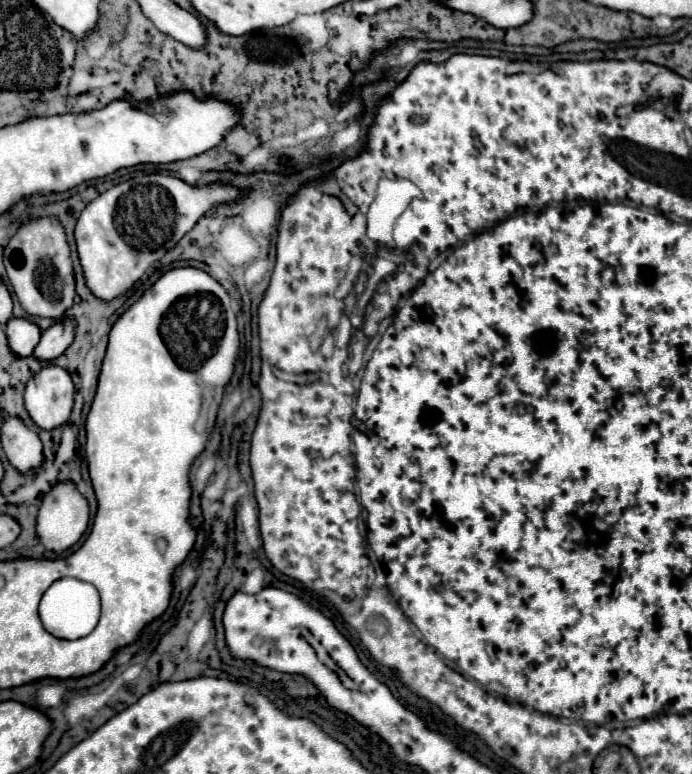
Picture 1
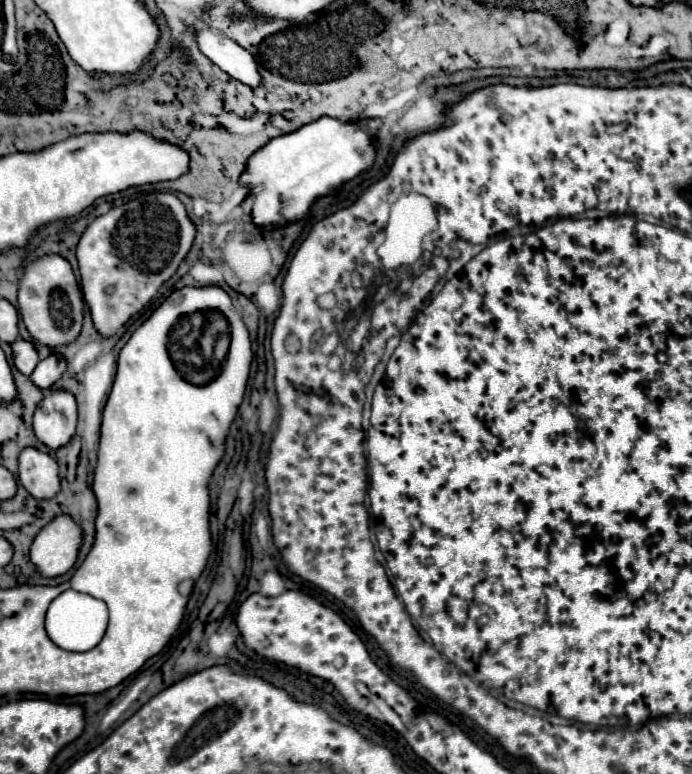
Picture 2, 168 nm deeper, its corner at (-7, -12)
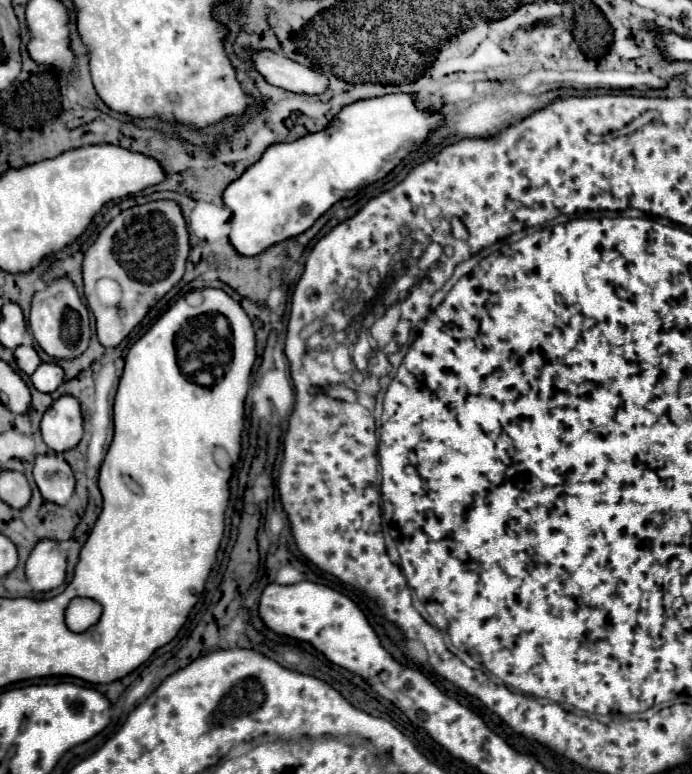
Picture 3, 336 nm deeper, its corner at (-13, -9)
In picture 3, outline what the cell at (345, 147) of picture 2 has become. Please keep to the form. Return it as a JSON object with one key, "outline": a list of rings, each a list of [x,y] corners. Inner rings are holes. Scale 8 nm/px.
{"outline":[[[390,93],[374,99],[364,99],[356,101],[348,107],[344,107],[334,121],[312,135],[304,135],[302,139],[294,143],[276,143],[266,149],[262,159],[248,167],[242,177],[232,181],[224,195],[222,201],[226,207],[232,211],[232,231],[228,235],[230,245],[236,249],[236,253],[254,257],[264,253],[268,247],[282,243],[290,237],[296,237],[310,229],[314,221],[324,215],[336,201],[344,199],[338,197],[338,191],[350,199],[358,191],[362,191],[366,185],[380,181],[386,177],[408,153],[420,149],[424,141],[440,127],[444,125],[444,115],[442,115],[444,99],[436,97],[428,109],[420,109],[416,103],[414,93]]]}

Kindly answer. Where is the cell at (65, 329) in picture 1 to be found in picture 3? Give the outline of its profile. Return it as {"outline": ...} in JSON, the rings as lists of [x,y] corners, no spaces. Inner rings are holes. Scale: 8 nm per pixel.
{"outline":[[[42,363],[30,379],[40,393],[52,393],[64,381],[64,371],[56,363]]]}

